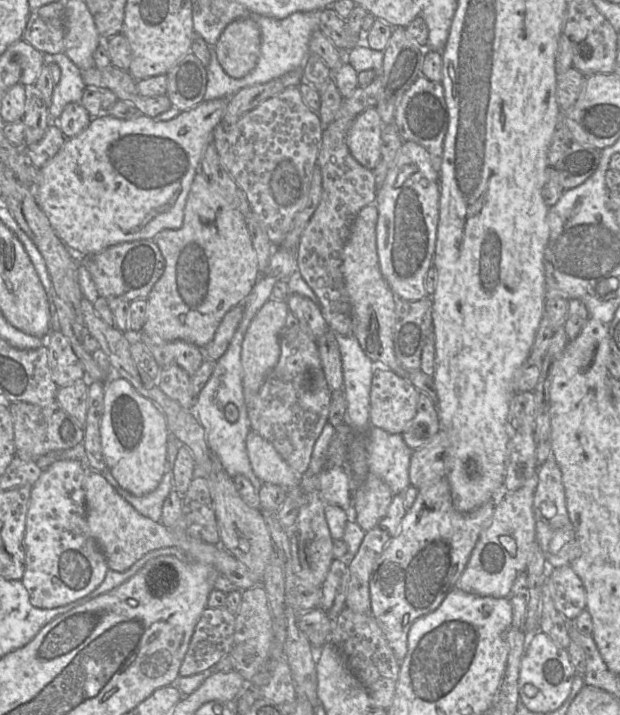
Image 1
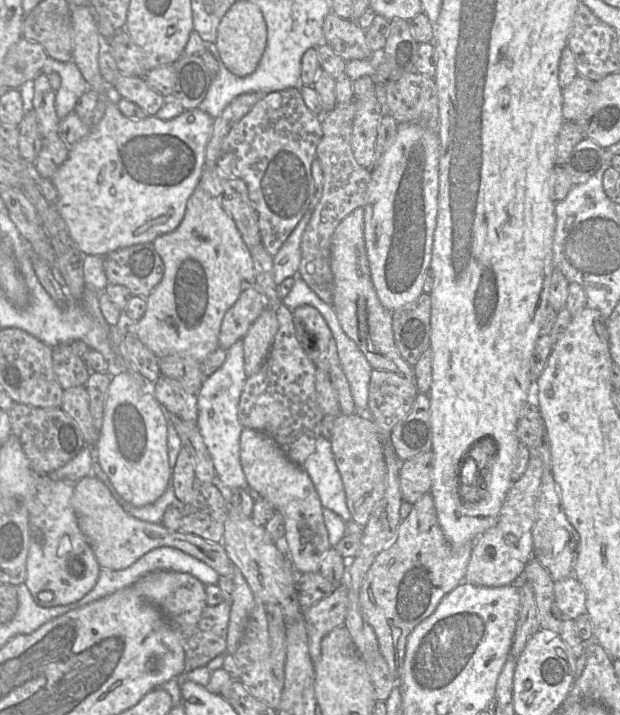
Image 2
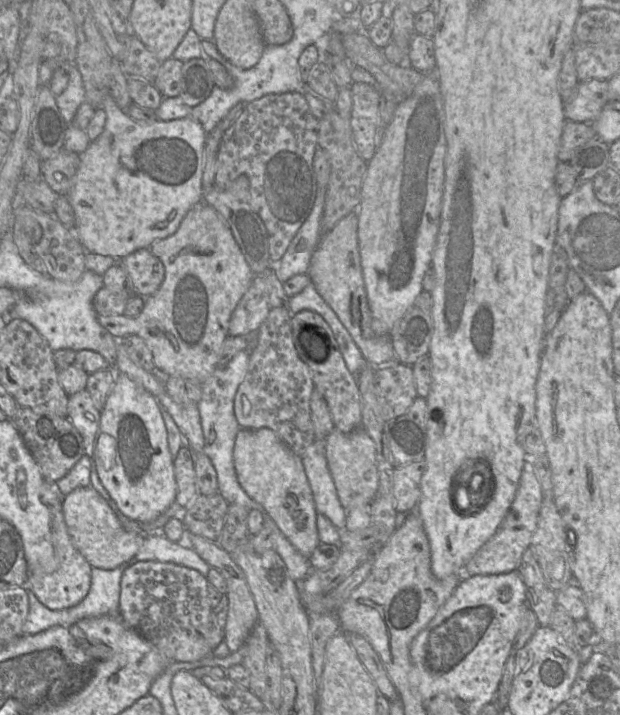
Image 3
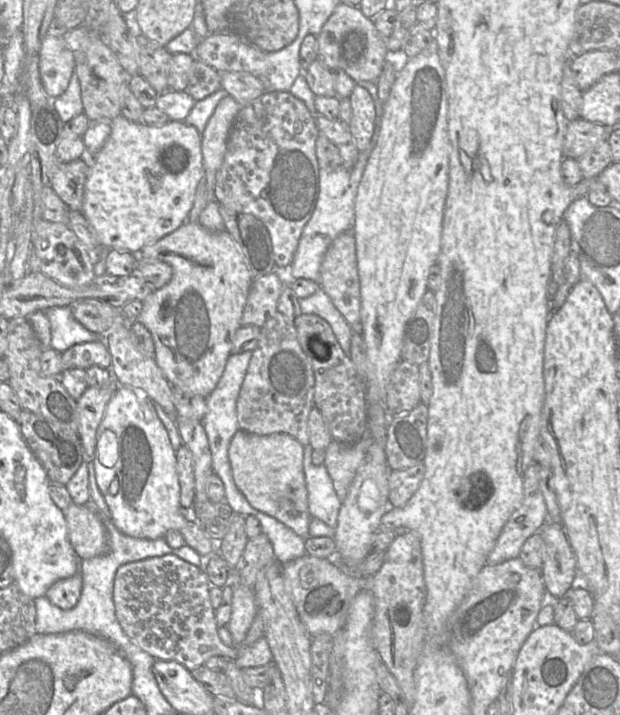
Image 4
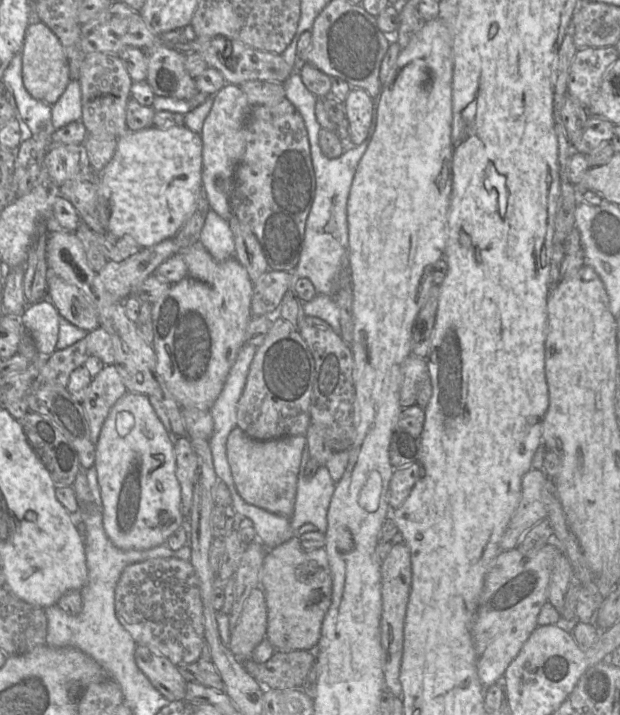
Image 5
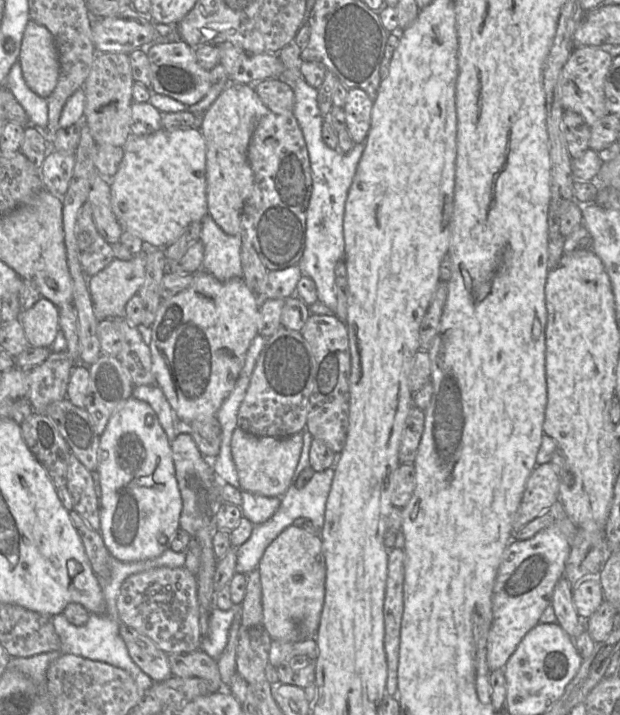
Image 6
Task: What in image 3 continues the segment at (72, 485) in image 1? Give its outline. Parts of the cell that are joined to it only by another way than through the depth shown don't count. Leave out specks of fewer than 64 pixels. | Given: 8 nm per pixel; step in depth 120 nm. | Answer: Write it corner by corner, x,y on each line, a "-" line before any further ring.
50,506
52,544
59,559
58,569
46,575
29,575
28,587
38,600
51,610
60,610
79,604
88,594
92,566
75,548
68,533
62,506

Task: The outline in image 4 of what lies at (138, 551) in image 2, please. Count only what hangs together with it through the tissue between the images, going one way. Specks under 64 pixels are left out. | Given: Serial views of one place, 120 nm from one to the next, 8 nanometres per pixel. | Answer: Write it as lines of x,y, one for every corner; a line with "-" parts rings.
71,503
62,509
68,527
68,536
78,557
93,558
108,551
108,533
100,518
85,504

